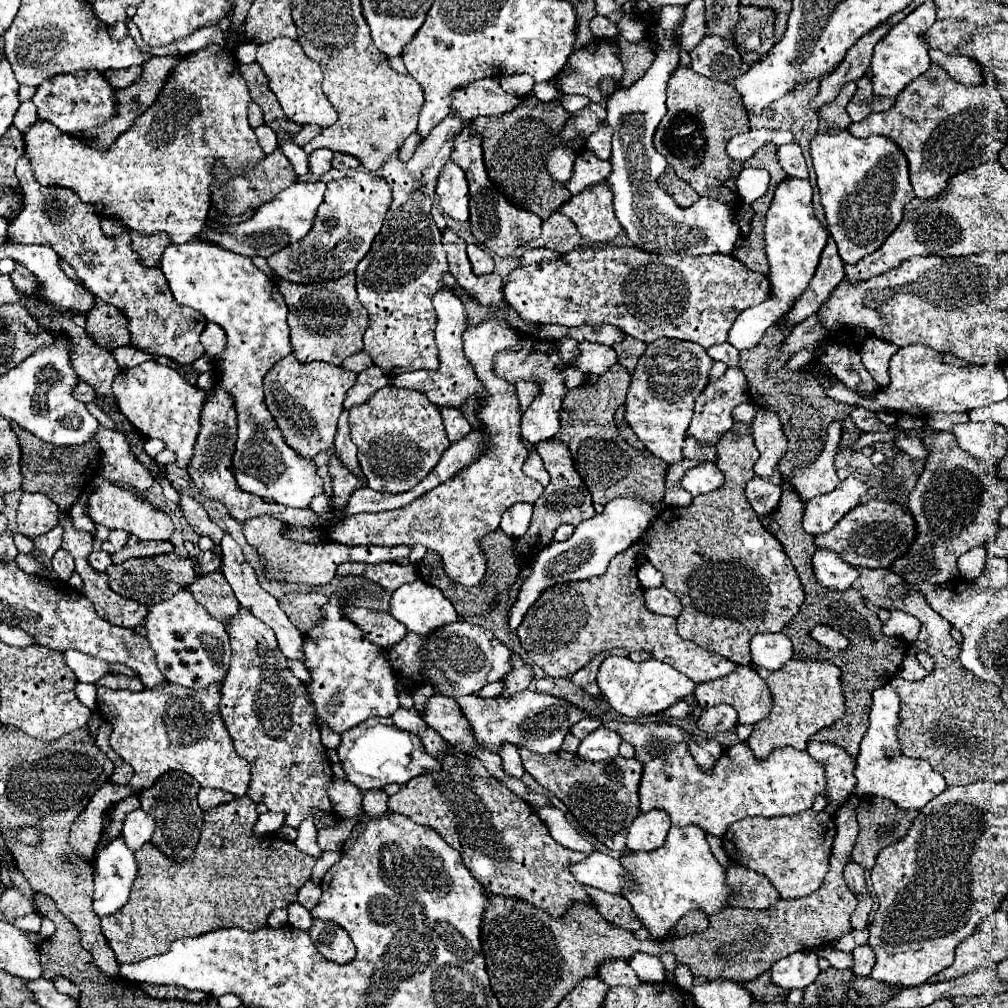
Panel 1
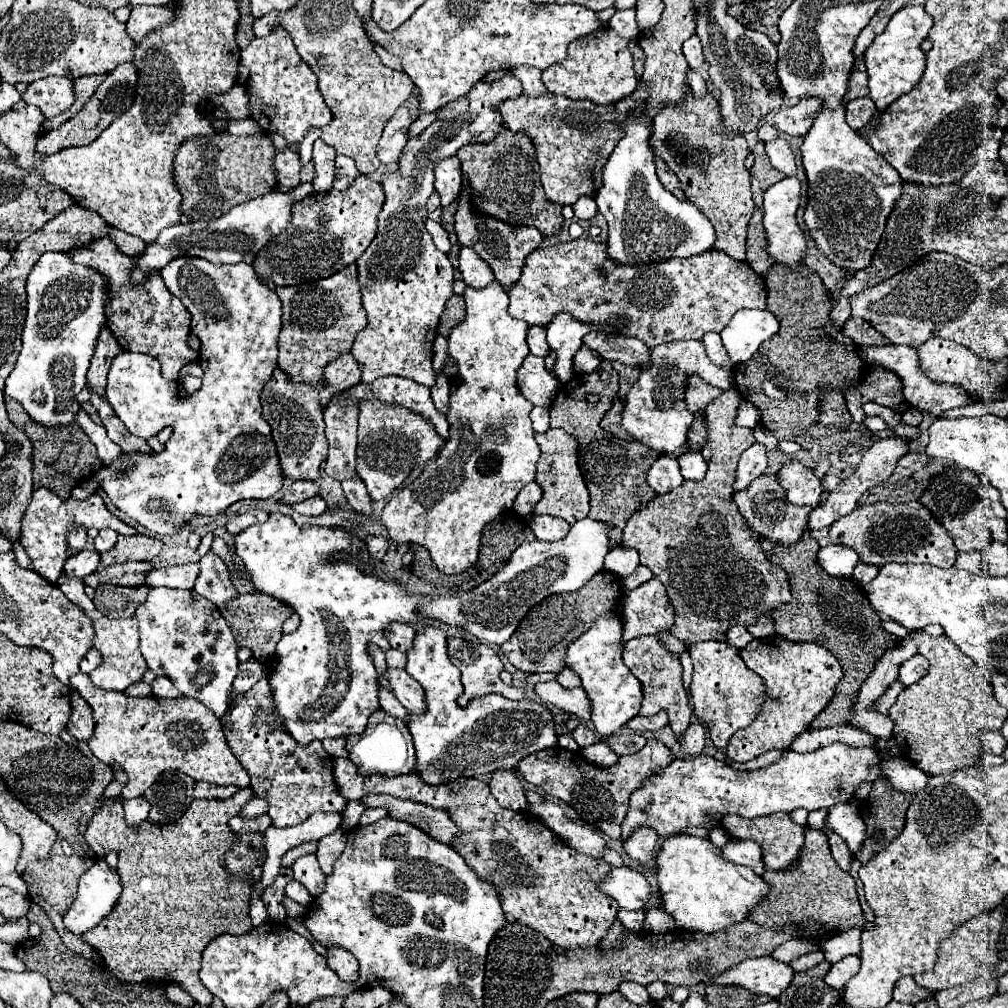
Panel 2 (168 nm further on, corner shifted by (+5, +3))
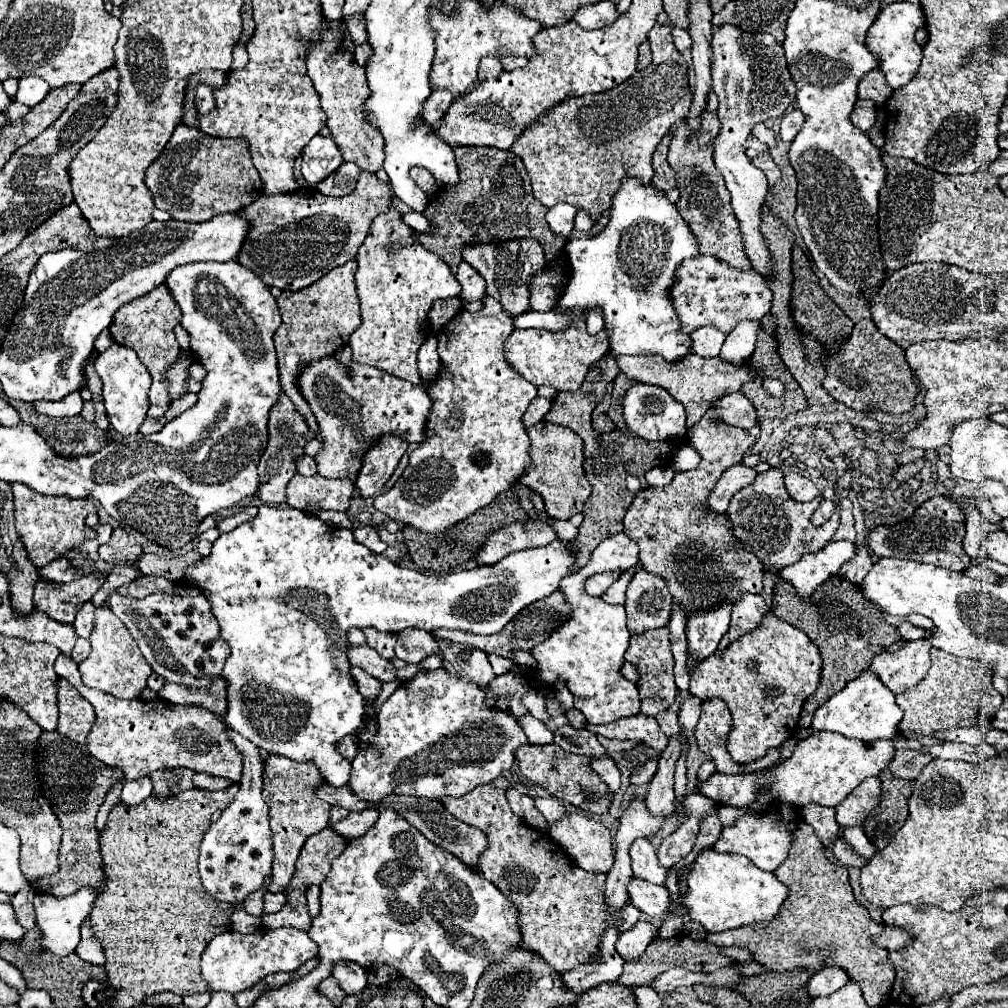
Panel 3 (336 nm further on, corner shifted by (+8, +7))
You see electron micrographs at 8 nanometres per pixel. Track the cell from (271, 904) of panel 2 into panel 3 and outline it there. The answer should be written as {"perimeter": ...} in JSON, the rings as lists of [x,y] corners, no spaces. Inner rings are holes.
{"perimeter":[[[268,753],[266,761],[264,761],[264,801],[270,807],[270,829],[272,829],[272,841],[274,841],[274,865],[272,865],[272,885],[268,887],[270,893],[280,893],[286,889],[286,885],[290,883],[290,879],[294,877],[294,865],[298,859],[298,853],[304,845],[304,841],[312,835],[318,833],[320,829],[324,829],[328,825],[328,815],[330,815],[330,807],[318,799],[316,791],[320,785],[324,785],[322,775],[318,773],[318,767],[314,765],[314,761],[304,761],[304,763],[296,763],[290,761],[288,757],[278,757]]]}

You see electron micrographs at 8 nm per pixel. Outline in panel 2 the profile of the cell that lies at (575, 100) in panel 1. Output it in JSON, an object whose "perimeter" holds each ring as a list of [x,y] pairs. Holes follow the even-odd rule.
{"perimeter":[[[517,67],[513,69],[513,75],[517,75],[517,79],[523,83],[525,87],[525,95],[529,97],[541,97],[541,95],[547,95],[543,85],[541,85],[541,71],[535,69],[535,67]]]}

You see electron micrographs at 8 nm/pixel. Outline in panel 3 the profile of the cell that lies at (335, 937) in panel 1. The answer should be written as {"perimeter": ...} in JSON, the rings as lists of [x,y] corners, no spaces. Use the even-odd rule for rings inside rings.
{"perimeter":[[[340,961],[332,969],[332,977],[340,983],[346,993],[360,993],[368,985],[368,973],[354,961]]]}

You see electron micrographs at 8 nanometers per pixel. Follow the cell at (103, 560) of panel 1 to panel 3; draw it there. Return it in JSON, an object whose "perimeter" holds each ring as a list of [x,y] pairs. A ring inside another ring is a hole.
{"perimeter":[[[58,557],[56,561],[42,567],[40,577],[46,581],[54,581],[54,583],[68,583],[68,581],[78,579],[74,569],[70,569],[70,563],[66,561],[66,557]]]}

